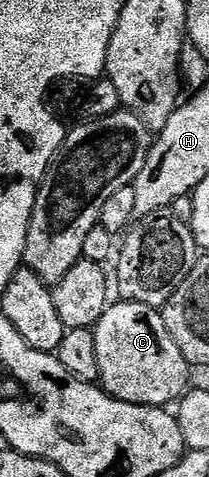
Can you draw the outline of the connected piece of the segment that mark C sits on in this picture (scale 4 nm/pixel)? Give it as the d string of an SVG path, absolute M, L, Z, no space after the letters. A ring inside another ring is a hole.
M116 300L95 324L99 385L112 398L139 406L168 408L189 389L188 361L174 344L163 313L155 306ZM173 401L173 402L172 402ZM172 402L172 403L171 403Z

